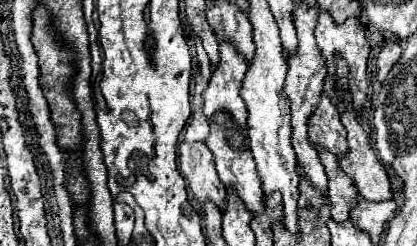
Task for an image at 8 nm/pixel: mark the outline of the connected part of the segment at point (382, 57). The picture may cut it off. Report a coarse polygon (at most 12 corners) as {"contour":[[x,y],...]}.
{"contour":[[399,40],[389,42],[377,56],[379,82],[401,56]]}

